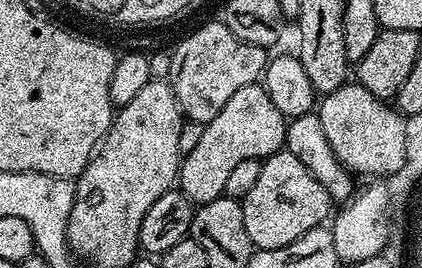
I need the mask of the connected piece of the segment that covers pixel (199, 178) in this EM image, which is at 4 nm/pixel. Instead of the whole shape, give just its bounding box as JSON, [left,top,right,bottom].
[178,84,287,207]

